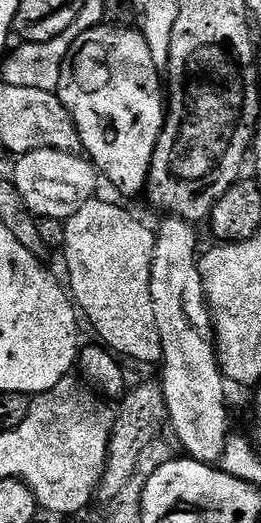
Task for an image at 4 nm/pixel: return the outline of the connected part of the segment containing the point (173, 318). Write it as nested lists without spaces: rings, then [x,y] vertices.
[[[167,216],[162,219],[164,222],[157,226],[157,237],[155,246],[151,249],[151,311],[155,317],[155,327],[159,333],[159,343],[161,344],[161,352],[163,357],[161,359],[161,367],[163,366],[163,378],[161,377],[161,385],[163,387],[163,404],[165,407],[165,418],[170,424],[171,430],[175,433],[177,441],[183,445],[182,453],[189,458],[196,458],[199,462],[206,462],[208,464],[218,463],[222,456],[222,448],[226,444],[229,435],[227,429],[227,390],[225,379],[222,370],[219,369],[219,356],[215,353],[215,330],[211,327],[211,308],[207,305],[207,293],[203,284],[203,277],[199,272],[199,259],[201,257],[201,249],[199,250],[199,238],[195,235],[196,227],[189,223],[184,218],[176,218],[174,216]]]

